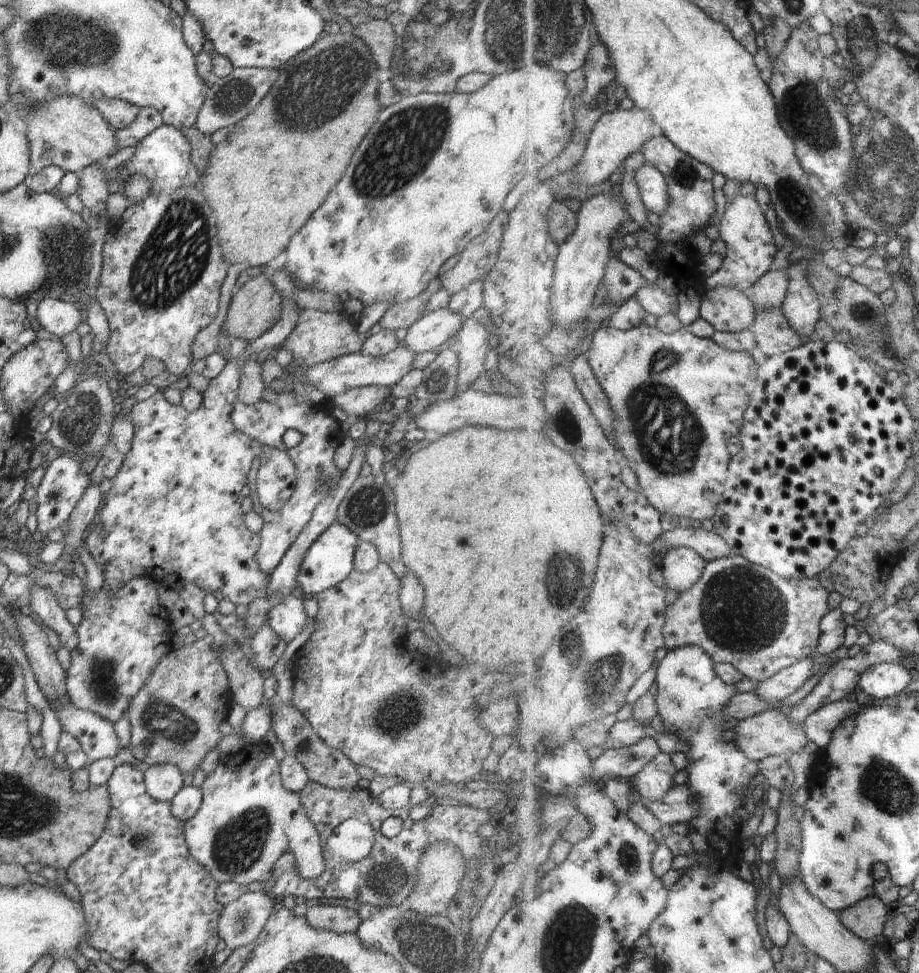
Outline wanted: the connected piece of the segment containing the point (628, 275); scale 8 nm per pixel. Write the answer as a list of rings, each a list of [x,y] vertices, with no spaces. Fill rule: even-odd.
[[[615,256],[610,260],[610,266],[606,270],[606,277],[604,282],[608,284],[610,288],[610,294],[608,294],[608,300],[606,304],[613,303],[625,304],[628,300],[638,295],[638,292],[648,284],[648,280],[642,275],[642,272],[638,272],[628,266],[626,262],[621,259],[617,259]]]

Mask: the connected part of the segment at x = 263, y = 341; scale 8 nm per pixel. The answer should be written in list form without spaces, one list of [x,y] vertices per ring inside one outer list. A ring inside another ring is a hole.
[[[283,298],[281,304],[281,314],[278,322],[268,330],[265,334],[262,334],[259,338],[250,341],[248,347],[237,357],[232,357],[226,364],[224,370],[216,376],[216,378],[210,380],[208,382],[208,388],[204,390],[202,395],[202,406],[198,408],[198,410],[194,410],[194,412],[186,412],[186,409],[180,406],[174,406],[174,404],[170,404],[166,397],[163,394],[163,390],[156,391],[148,400],[137,402],[132,410],[131,410],[131,421],[133,426],[133,439],[131,442],[131,449],[128,454],[126,454],[126,458],[124,462],[122,462],[122,466],[120,470],[118,470],[118,474],[112,478],[112,487],[109,489],[107,493],[104,494],[104,503],[102,504],[101,518],[98,524],[98,530],[94,532],[89,532],[84,539],[86,542],[86,549],[94,562],[98,564],[100,568],[104,571],[104,585],[103,588],[106,588],[106,592],[116,592],[116,590],[120,590],[126,582],[130,582],[132,578],[139,577],[149,577],[151,580],[158,582],[161,586],[172,589],[174,591],[179,591],[182,589],[188,582],[192,582],[192,584],[196,584],[196,586],[200,586],[204,592],[213,593],[220,592],[220,594],[224,595],[224,598],[228,598],[228,600],[232,600],[234,604],[246,604],[250,605],[256,598],[266,597],[268,594],[268,580],[269,576],[264,574],[264,572],[260,572],[260,568],[258,568],[258,564],[256,564],[256,560],[254,560],[254,556],[256,552],[258,552],[258,548],[261,542],[260,536],[254,533],[250,533],[245,526],[244,514],[242,512],[242,508],[240,504],[242,504],[243,496],[240,494],[244,486],[247,484],[248,475],[254,462],[254,459],[260,458],[259,469],[257,472],[257,495],[259,496],[259,501],[262,507],[272,510],[272,512],[276,512],[276,510],[280,510],[284,506],[284,503],[294,494],[295,485],[297,484],[297,470],[296,465],[286,452],[282,452],[277,448],[268,448],[268,446],[260,446],[256,440],[252,440],[249,436],[246,436],[241,430],[235,428],[234,424],[230,420],[231,412],[233,410],[232,404],[237,400],[238,394],[238,385],[240,380],[240,368],[246,364],[246,362],[254,361],[258,354],[264,350],[273,353],[274,348],[278,348],[279,345],[283,344],[286,341],[286,338],[290,336],[290,332],[294,330],[294,326],[296,326],[296,322],[298,322],[298,314],[300,314],[300,309],[292,300],[288,300]]]

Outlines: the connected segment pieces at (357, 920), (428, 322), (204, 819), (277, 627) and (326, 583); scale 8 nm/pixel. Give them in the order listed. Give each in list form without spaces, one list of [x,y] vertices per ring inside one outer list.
[[[312,906],[306,910],[304,918],[314,930],[336,934],[356,933],[362,922],[358,911],[340,906]]]
[[[448,307],[427,312],[408,328],[406,338],[399,344],[415,354],[437,351],[462,328],[462,318]]]
[[[268,743],[246,744],[239,752],[222,756],[214,772],[206,777],[199,790],[202,803],[196,815],[185,821],[185,842],[192,858],[218,884],[234,882],[247,886],[253,882],[266,882],[273,876],[276,860],[288,852],[292,852],[300,878],[310,882],[320,879],[320,874],[326,868],[323,854],[326,847],[318,828],[308,820],[299,802],[299,794],[288,792],[282,786],[279,763],[272,756]]]
[[[296,592],[284,595],[284,600],[268,612],[267,618],[272,632],[286,644],[303,632],[310,622],[305,602],[296,598]]]
[[[336,522],[330,528],[326,528],[326,532],[322,532],[314,540],[314,544],[308,548],[308,552],[302,560],[302,566],[298,570],[297,592],[311,597],[341,584],[342,580],[346,580],[350,576],[350,572],[354,570],[354,558],[358,544],[360,544],[358,536],[343,525]]]

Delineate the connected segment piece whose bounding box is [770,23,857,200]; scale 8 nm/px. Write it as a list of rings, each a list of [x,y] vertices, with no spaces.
[[[810,23],[801,24],[793,30],[792,37],[787,48],[780,54],[780,58],[775,60],[775,69],[770,83],[772,92],[778,104],[778,114],[782,122],[782,128],[788,132],[797,144],[797,156],[801,160],[802,167],[813,174],[822,182],[823,190],[827,195],[841,200],[842,194],[846,192],[846,184],[849,181],[846,175],[850,171],[853,161],[856,159],[856,139],[852,137],[852,122],[848,119],[848,107],[840,102],[835,94],[835,88],[828,83],[823,74],[825,53],[822,51],[820,35]]]

